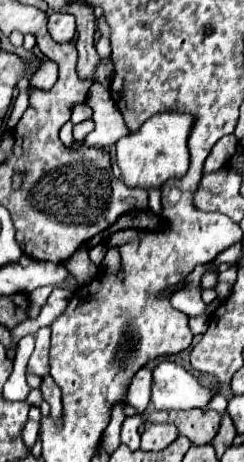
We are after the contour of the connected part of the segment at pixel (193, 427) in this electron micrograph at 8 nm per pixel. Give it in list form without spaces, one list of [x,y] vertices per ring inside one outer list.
[[[146,409],[142,419],[148,423],[174,423],[180,435],[188,437],[194,445],[206,445],[218,433],[218,425],[222,415],[216,411],[204,409],[188,409],[188,411],[158,411]]]

